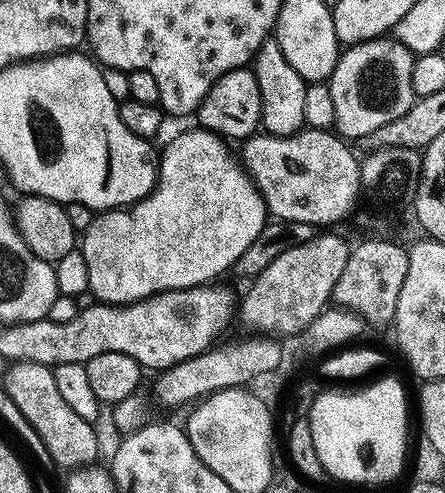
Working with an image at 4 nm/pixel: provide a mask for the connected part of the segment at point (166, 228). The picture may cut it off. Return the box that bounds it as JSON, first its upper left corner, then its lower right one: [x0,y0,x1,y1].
[81,131,269,307]

